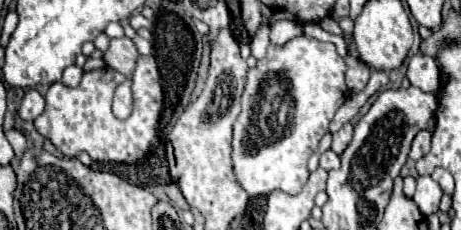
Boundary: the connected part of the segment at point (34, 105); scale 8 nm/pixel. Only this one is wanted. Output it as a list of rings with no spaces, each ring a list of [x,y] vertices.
[[[37,90],[25,92],[21,106],[19,106],[19,116],[21,120],[35,120],[41,112],[45,110],[45,100]]]

